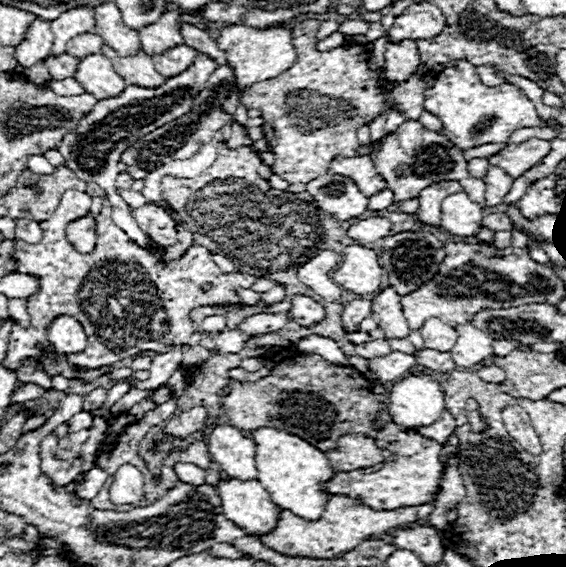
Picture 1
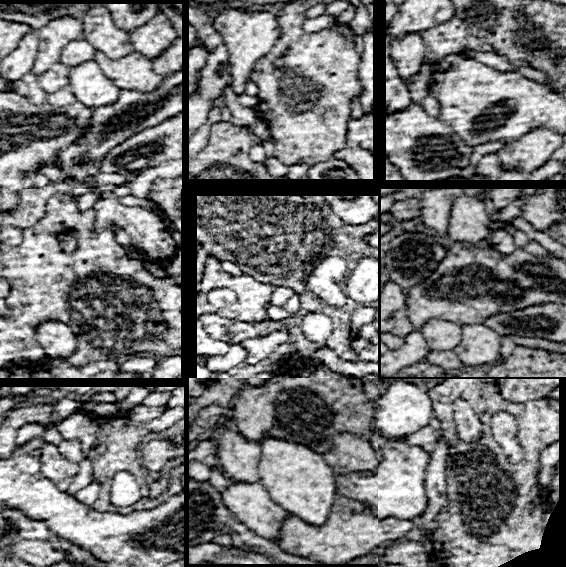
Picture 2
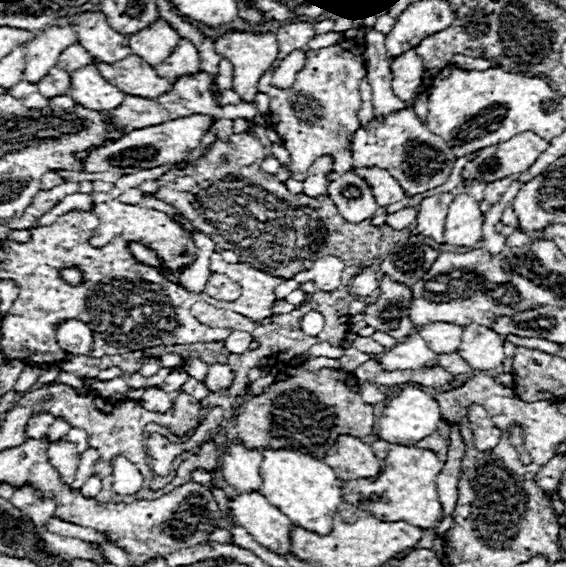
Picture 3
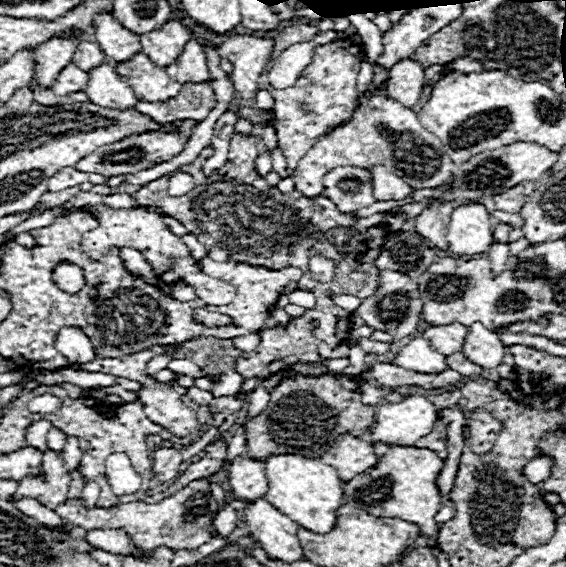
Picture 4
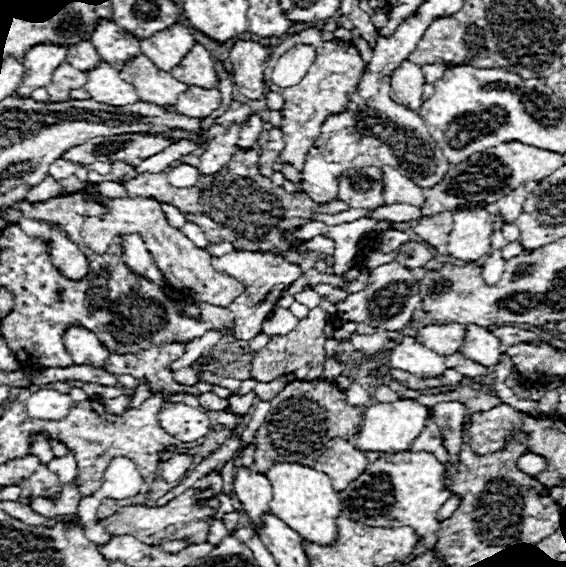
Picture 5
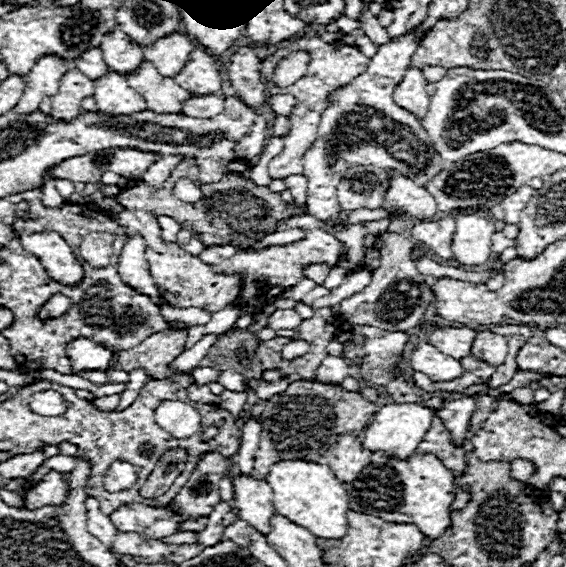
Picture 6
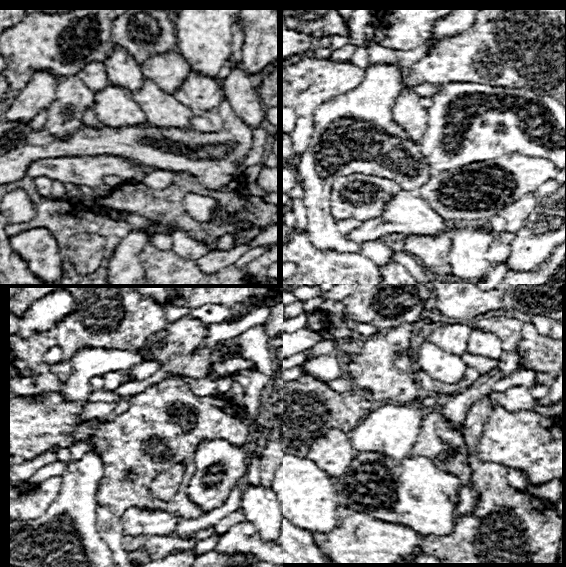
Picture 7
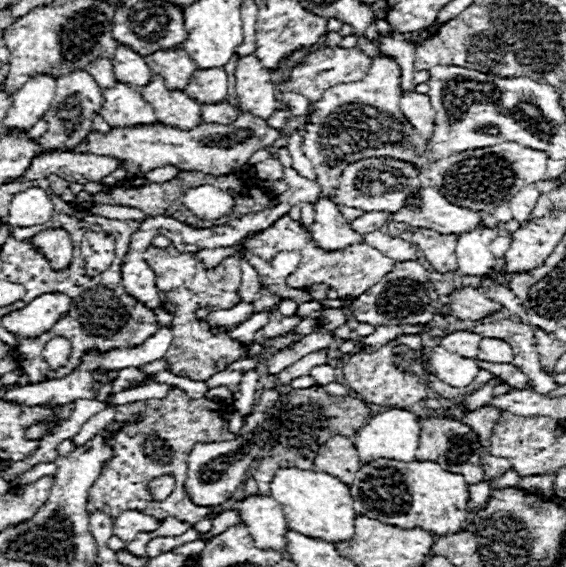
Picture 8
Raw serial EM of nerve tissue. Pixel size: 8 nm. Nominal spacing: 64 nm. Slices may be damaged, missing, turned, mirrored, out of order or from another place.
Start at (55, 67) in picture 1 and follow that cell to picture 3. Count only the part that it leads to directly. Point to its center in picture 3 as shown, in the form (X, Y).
(57, 84)

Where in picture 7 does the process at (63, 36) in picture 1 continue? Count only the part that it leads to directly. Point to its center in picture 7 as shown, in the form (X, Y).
(37, 95)

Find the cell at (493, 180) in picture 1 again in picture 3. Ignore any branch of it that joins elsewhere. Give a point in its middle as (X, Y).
(493, 192)

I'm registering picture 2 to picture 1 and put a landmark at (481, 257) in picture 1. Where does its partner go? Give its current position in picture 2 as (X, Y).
(487, 258)

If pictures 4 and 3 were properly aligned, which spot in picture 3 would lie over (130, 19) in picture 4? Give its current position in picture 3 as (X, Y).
(119, 25)

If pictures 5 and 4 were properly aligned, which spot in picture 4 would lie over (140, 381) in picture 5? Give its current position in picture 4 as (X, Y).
(132, 378)

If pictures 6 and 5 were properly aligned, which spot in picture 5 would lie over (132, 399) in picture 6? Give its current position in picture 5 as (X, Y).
(139, 403)

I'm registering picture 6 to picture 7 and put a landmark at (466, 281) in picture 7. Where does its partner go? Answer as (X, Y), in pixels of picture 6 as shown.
(470, 272)

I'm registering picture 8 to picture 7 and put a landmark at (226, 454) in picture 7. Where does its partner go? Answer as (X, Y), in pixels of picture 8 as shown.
(220, 456)

